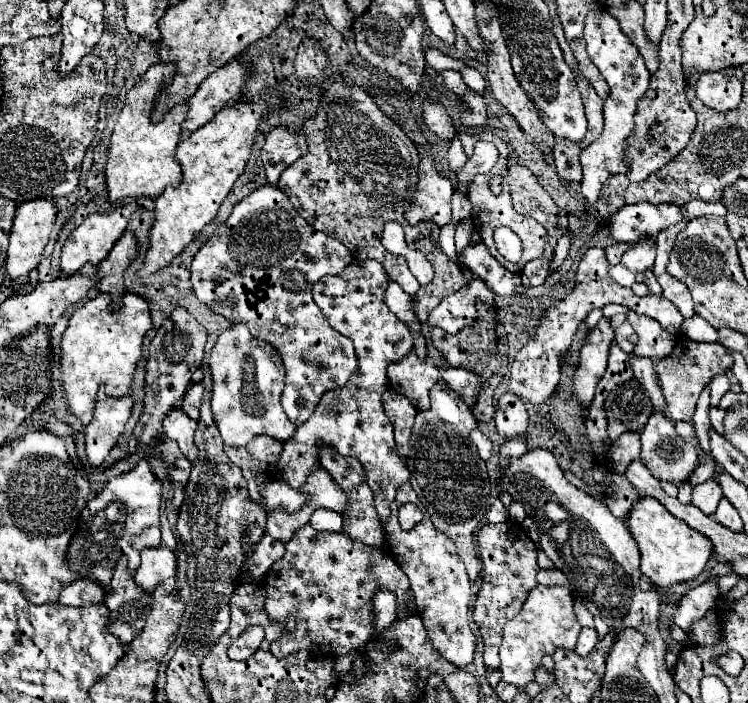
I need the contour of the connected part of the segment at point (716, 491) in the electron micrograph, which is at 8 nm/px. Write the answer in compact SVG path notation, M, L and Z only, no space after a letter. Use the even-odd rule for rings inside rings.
M707 481L693 487L693 505L699 507L705 515L713 515L721 499L723 499L723 491L715 481Z

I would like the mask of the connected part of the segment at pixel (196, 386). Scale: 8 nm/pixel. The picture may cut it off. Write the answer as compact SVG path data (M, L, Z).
M193 383L193 385L187 389L187 393L185 393L183 401L181 401L181 409L183 409L191 419L195 419L195 421L199 419L199 407L201 407L203 395L205 395L205 387L203 387L201 383Z

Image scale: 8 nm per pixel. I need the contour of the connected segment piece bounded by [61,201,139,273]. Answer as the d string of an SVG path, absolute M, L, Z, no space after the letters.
M131 201L127 205L115 207L115 211L105 211L105 213L91 213L67 239L63 251L61 251L61 269L65 273L75 273L79 271L87 261L91 263L101 263L109 251L113 249L113 245L119 241L119 237L123 235L123 231L127 229L127 223L131 219L131 215L139 209L137 201Z

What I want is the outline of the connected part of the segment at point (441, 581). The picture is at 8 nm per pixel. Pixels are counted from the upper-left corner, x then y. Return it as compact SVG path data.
M403 483L397 489L397 497L391 507L389 519L383 523L385 531L385 549L393 553L393 559L399 563L403 573L409 577L411 591L415 595L417 615L423 619L427 635L433 647L443 659L455 667L467 667L473 661L475 653L475 635L469 629L469 601L471 601L471 583L463 561L459 559L455 545L441 531L435 529L429 515L425 513L423 521L411 531L403 531L397 521L397 509L403 503L417 503L417 495L410 483Z

